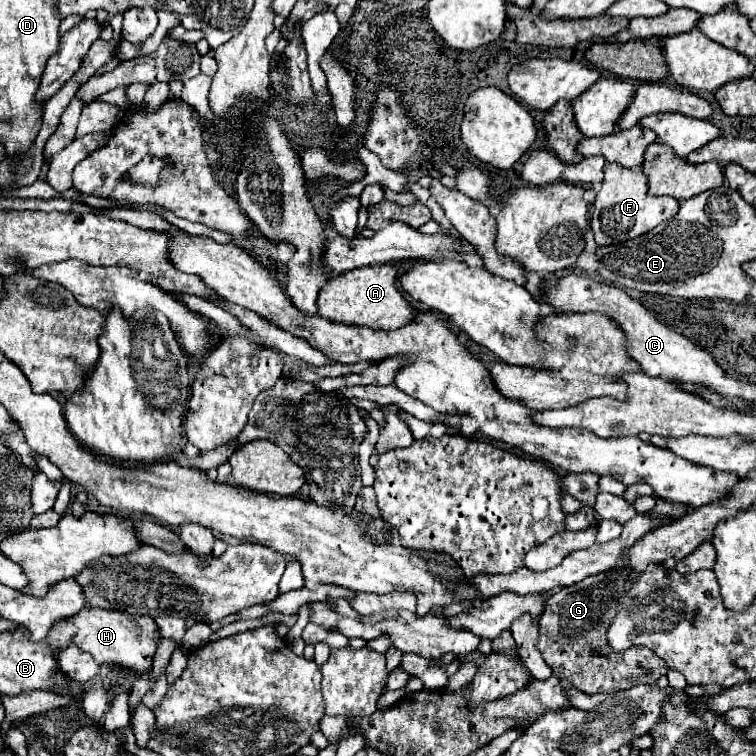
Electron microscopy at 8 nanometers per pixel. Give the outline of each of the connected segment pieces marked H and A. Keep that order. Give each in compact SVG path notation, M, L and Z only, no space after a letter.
M102 608L80 610L78 614L74 614L74 618L64 618L62 622L56 622L54 630L50 630L48 634L48 646L54 654L58 654L58 650L62 650L64 646L76 644L82 652L88 652L98 664L118 664L134 668L138 672L144 672L152 666L158 642L160 634L150 616L132 616L126 612Z
M372 264L330 278L330 282L318 292L318 316L340 324L396 330L412 320L414 310L398 290L398 270L392 264Z

